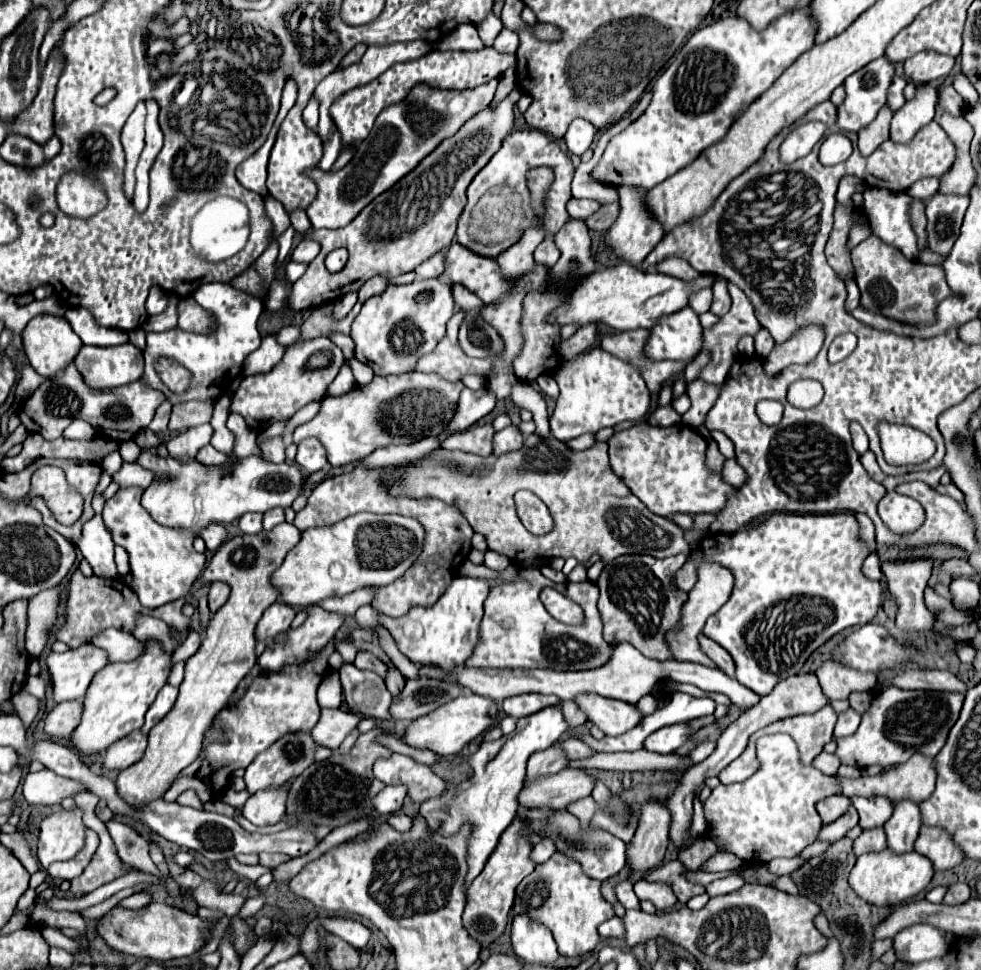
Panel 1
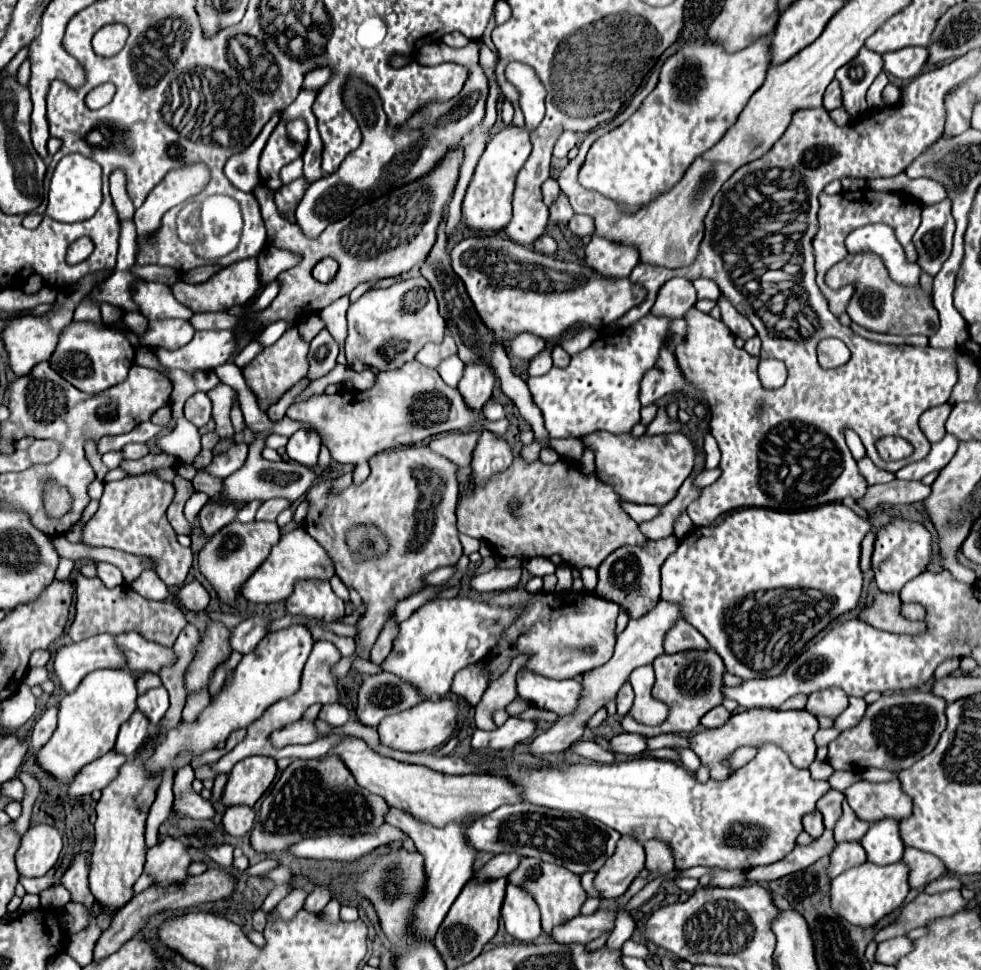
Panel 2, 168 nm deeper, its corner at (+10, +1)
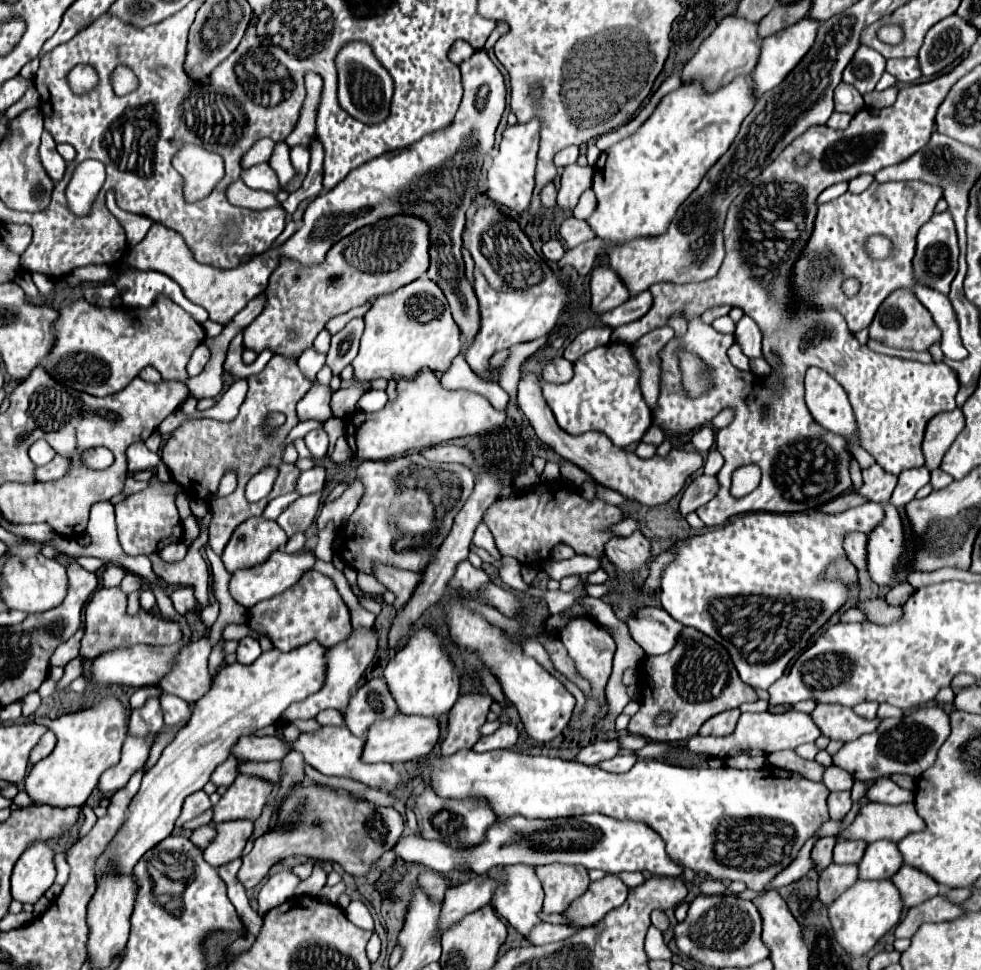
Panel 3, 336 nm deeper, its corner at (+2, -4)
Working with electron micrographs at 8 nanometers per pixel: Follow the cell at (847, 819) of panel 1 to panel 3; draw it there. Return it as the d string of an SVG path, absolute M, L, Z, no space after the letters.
M849 791L829 793L829 797L827 797L827 807L829 807L831 819L835 819L835 821L843 819L843 817L849 813L849 809L851 809L851 793L849 793Z

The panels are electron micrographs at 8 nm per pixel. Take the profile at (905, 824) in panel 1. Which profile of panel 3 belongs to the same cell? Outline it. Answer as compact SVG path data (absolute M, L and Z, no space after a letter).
M875 841L867 845L865 855L861 859L859 867L859 879L867 881L879 881L889 879L897 873L897 869L903 865L901 853L897 851L897 845L891 841Z

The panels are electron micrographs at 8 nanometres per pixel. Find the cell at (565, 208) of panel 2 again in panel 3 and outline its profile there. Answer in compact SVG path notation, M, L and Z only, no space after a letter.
M579 165L565 167L561 175L561 187L557 193L557 205L561 209L573 209L581 193L591 187L591 179L593 179L591 167L579 167Z

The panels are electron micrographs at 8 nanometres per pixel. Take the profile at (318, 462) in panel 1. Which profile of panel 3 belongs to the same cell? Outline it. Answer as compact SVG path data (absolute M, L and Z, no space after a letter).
M317 429L317 431L309 431L305 435L305 443L309 447L309 451L313 453L315 459L321 459L327 453L329 447L329 437L325 433L325 429Z

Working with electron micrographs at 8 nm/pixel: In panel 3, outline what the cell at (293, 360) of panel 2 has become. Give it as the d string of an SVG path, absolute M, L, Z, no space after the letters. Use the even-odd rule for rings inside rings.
M273 355L261 373L249 377L247 397L239 409L239 415L233 421L225 423L225 421L209 419L209 417L187 421L181 427L177 427L171 433L171 439L165 443L161 459L171 471L173 481L179 483L189 497L207 501L213 513L211 523L209 523L209 545L217 555L223 553L237 525L241 525L249 517L261 517L271 499L295 489L295 483L301 471L295 467L295 463L283 461L283 451L285 451L285 439L289 431L299 423L295 405L309 391L311 385L313 383L309 383L303 377L301 369L297 367L293 359L287 359L283 355ZM271 411L283 411L289 415L289 419L287 419L287 427L279 429L277 437L267 439L263 435L263 419ZM267 465L273 465L279 469L279 485L277 489L273 489L273 493L265 497L265 501L249 503L245 499L245 485L255 473L259 473ZM227 471L233 471L237 475L237 489L225 497L225 507L221 507L221 497L217 497L217 487L219 487L221 477Z

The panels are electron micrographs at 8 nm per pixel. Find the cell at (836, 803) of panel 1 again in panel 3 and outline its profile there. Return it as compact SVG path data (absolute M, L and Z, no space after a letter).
M821 837L813 851L811 851L811 859L813 859L813 869L815 871L823 871L829 863L831 863L831 855L833 855L833 847L835 847L835 837Z

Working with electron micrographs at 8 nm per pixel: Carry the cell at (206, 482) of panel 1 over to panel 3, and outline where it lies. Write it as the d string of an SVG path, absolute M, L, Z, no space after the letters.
M315 465L313 469L309 469L309 471L303 471L303 473L301 473L301 477L299 477L299 481L297 481L297 489L295 489L295 491L297 491L299 495L315 493L315 491L323 489L323 485L325 485L325 477L327 477L325 467Z

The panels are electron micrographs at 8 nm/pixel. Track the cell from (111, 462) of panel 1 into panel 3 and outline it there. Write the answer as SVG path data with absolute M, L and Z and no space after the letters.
M133 443L127 449L127 463L129 463L129 473L137 473L137 471L145 471L145 469L155 469L163 481L169 481L169 471L167 467L161 463L159 455L149 451L145 447L145 443Z

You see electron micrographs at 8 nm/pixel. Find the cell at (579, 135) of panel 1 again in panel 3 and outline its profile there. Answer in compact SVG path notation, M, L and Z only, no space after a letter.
M571 145L571 147L561 149L561 151L553 157L553 163L557 165L557 169L561 169L561 167L567 167L567 165L575 163L575 161L577 161L577 157L579 157L579 147Z

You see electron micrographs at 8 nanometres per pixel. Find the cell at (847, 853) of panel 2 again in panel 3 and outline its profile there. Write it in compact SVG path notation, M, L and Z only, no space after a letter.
M831 863L819 875L819 901L823 901L825 905L831 905L855 881L857 881L857 865Z

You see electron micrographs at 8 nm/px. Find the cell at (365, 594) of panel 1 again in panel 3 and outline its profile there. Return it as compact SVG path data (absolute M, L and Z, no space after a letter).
M319 571L305 573L305 577L301 577L301 581L293 585L293 589L287 589L285 593L279 593L269 601L253 605L249 609L247 625L257 633L267 635L273 647L281 651L291 651L313 639L321 641L325 647L333 647L351 635L349 609L343 603L333 579Z

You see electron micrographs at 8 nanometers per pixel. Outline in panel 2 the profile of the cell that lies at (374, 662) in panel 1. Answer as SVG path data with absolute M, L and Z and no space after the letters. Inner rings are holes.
M417 444L417 446L409 446L409 448L395 448L395 450L385 450L381 454L375 454L373 458L369 458L369 466L371 466L371 474L363 484L349 484L345 490L335 492L331 488L331 480L321 480L315 486L309 488L309 492L305 494L305 500L309 502L309 512L303 520L303 528L329 552L329 556L335 562L335 570L337 576L341 578L341 582L347 588L353 588L359 592L359 596L363 598L367 610L365 614L359 618L357 622L357 634L355 634L355 644L357 650L355 654L359 656L367 656L383 628L383 624L387 622L387 618L391 616L391 612L395 610L395 606L409 598L411 594L419 592L425 588L425 576L441 566L455 566L457 560L463 554L461 542L459 542L459 530L457 530L457 518L455 518L455 508L457 508L457 466L441 456L441 454L433 454L429 446ZM365 522L373 522L375 526L379 526L387 538L389 538L389 552L379 558L379 560L367 560L367 562L353 562L349 548L345 546L345 532L355 526L355 524L365 524Z

